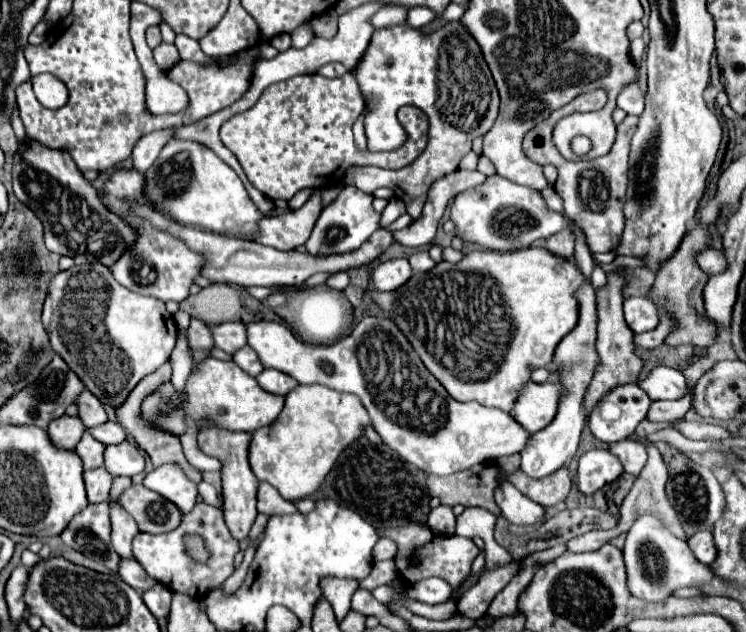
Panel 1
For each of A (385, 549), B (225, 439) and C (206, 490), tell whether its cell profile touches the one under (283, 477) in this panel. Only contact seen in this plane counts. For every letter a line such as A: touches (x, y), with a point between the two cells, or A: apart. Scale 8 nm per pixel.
A: apart
B: touches (248, 459)
C: apart

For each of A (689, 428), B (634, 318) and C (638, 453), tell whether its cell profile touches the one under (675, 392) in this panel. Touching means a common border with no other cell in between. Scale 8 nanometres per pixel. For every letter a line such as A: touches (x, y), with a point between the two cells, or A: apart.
A: apart
B: apart
C: apart

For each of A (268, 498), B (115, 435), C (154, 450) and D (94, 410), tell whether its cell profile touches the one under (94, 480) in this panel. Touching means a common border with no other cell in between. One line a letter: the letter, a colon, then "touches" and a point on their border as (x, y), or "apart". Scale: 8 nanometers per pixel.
A: apart
B: apart
C: apart
D: apart

